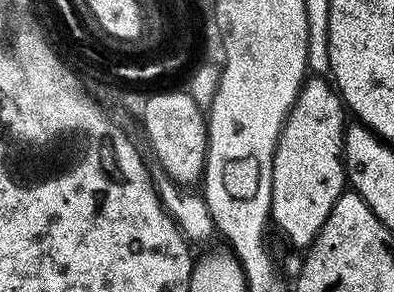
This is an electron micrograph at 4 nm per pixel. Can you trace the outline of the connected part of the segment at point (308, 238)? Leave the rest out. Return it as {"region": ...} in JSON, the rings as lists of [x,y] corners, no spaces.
{"region":[[[308,77],[288,111],[272,154],[271,222],[296,247],[307,249],[318,237],[330,209],[346,191],[344,129],[346,108],[333,84],[324,77]]]}

